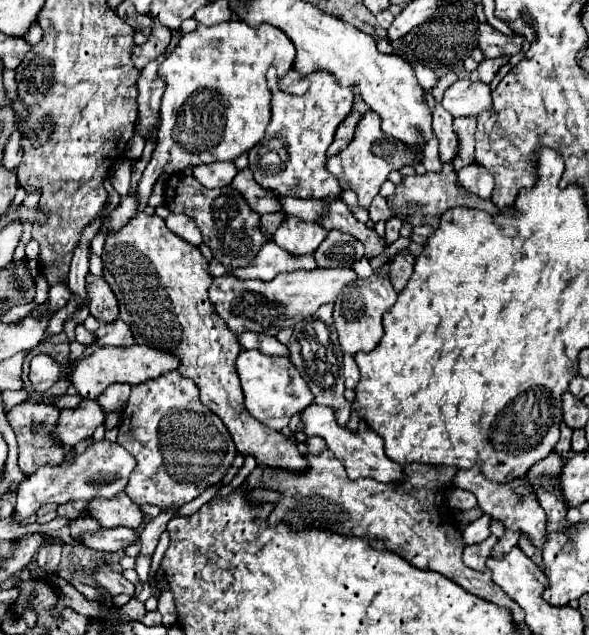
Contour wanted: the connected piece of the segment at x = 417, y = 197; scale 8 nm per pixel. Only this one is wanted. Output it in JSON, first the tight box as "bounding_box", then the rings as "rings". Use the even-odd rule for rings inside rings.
{"bounding_box":[387,164,499,228],"rings":[[[443,164],[441,172],[427,172],[427,174],[415,174],[415,176],[405,176],[403,184],[397,186],[397,192],[393,196],[387,198],[389,206],[397,212],[397,216],[403,222],[409,222],[411,226],[419,226],[419,224],[429,224],[433,228],[439,226],[441,214],[453,206],[467,206],[467,208],[479,208],[489,212],[491,216],[499,214],[499,208],[495,208],[495,204],[491,200],[481,200],[477,196],[471,196],[471,192],[467,192],[463,186],[459,186],[457,182],[457,172],[451,164]]]}

